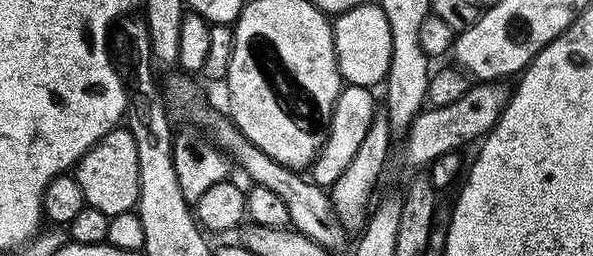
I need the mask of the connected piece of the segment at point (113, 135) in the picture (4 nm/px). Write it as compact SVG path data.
M128 127L113 128L75 165L75 175L79 182L79 190L83 190L86 205L102 211L107 217L123 214L136 209L139 190L139 150L135 150L135 138Z

